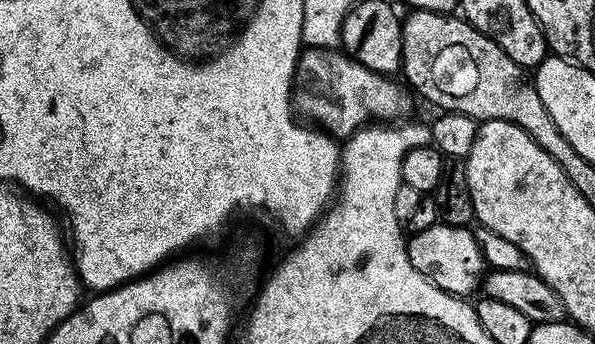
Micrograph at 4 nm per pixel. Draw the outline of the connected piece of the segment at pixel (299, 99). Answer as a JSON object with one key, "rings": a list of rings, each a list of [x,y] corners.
{"rings":[[[306,47],[299,54],[298,69],[294,72],[294,90],[292,102],[299,112],[307,115],[305,118],[311,124],[317,125],[331,137],[349,137],[355,131],[367,126],[374,121],[402,121],[407,118],[410,111],[410,99],[412,95],[397,78],[382,75],[379,71],[368,69],[360,65],[355,59],[338,49],[327,49],[325,47]]]}

